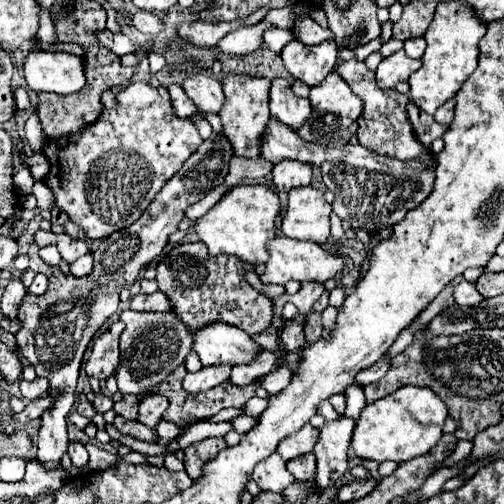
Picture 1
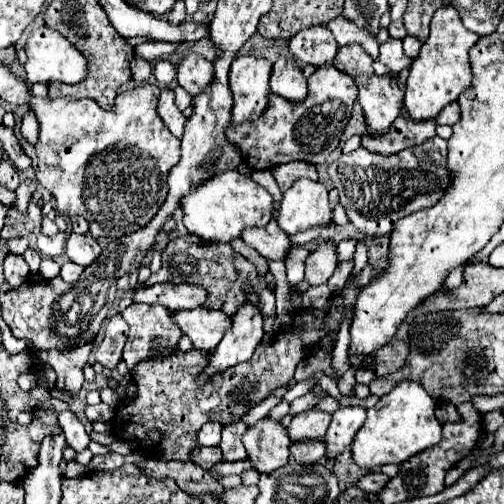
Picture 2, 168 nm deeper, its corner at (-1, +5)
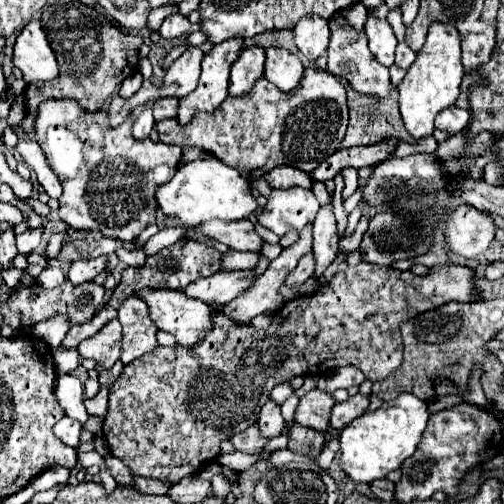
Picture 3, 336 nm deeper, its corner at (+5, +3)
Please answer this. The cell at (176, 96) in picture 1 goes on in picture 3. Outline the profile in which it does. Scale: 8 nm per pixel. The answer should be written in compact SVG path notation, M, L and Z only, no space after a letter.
M176 97L156 99L156 103L152 105L152 109L154 109L154 119L156 119L156 121L176 117L176 115L178 115L178 99L176 99Z

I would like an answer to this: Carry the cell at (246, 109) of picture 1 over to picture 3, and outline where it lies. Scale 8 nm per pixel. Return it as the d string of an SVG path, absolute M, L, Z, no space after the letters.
M250 47L242 49L230 71L230 97L242 97L250 93L258 77L264 75L264 49Z

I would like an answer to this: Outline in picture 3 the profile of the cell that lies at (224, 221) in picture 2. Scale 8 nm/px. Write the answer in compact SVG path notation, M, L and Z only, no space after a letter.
M216 157L198 159L180 167L178 173L172 177L172 181L158 189L156 197L162 213L178 221L186 229L196 229L212 219L222 219L222 221L248 219L258 207L256 197L250 191L250 183L236 169L224 165Z

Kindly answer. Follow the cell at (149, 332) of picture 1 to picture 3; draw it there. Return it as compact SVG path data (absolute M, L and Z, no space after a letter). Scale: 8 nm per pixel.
M128 297L118 309L118 321L122 323L120 361L124 365L158 347L158 341L156 341L158 327L150 319L150 309L146 301L138 297Z

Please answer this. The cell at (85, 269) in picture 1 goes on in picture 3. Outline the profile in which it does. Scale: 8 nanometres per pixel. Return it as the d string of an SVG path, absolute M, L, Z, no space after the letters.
M48 267L48 269L44 269L44 271L40 273L40 277L38 277L38 283L44 285L46 289L58 287L58 285L62 285L64 281L66 281L66 275L64 275L64 271L62 271L60 267Z

